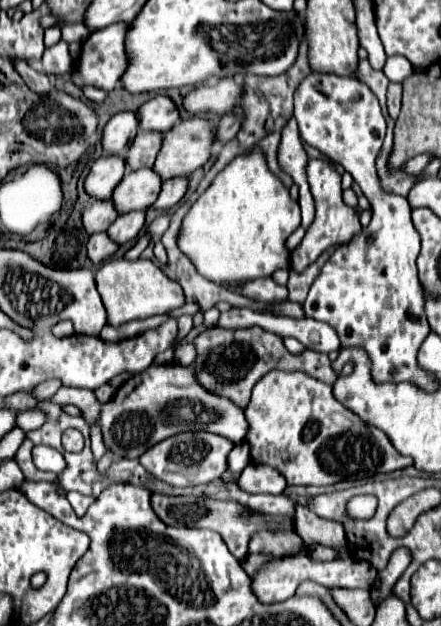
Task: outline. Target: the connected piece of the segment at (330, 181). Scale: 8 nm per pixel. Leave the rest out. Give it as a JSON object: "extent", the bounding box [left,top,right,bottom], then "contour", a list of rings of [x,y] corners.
{"extent":[290,159,362,273],"contour":[[[310,159],[308,183],[310,183],[310,189],[312,189],[312,195],[316,201],[316,219],[308,227],[302,243],[290,254],[290,267],[297,273],[302,273],[326,249],[330,249],[334,245],[344,245],[346,241],[350,241],[350,237],[354,237],[354,235],[358,235],[358,231],[362,231],[360,221],[358,221],[360,213],[342,201],[340,179],[342,179],[340,173],[332,167],[332,163],[328,159]]]}

